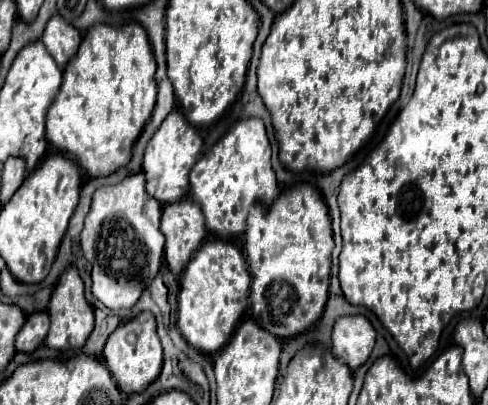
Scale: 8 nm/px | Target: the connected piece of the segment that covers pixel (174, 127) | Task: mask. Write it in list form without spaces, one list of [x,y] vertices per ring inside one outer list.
[[[173,110],[163,126],[151,138],[145,158],[143,158],[143,172],[147,176],[147,194],[161,204],[173,204],[187,196],[189,192],[189,170],[199,160],[203,140],[193,124],[189,124],[181,112]]]

